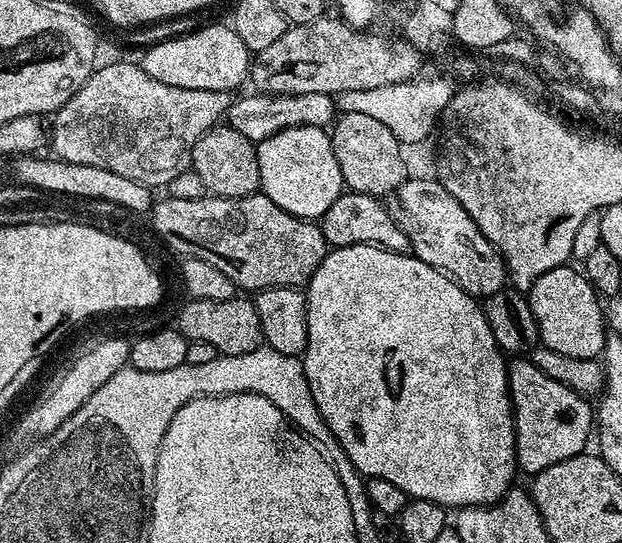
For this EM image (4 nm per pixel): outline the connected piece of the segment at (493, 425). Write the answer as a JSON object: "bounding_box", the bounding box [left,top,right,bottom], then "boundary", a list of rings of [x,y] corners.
{"bounding_box":[301,246,517,508],"boundary":[[[336,246],[325,256],[325,260],[321,260],[321,264],[317,268],[317,272],[313,272],[310,282],[305,287],[307,296],[307,319],[309,320],[309,340],[305,352],[301,355],[301,361],[305,368],[305,380],[309,380],[309,392],[313,392],[313,400],[317,400],[317,408],[321,412],[321,416],[325,420],[325,424],[329,424],[329,428],[333,432],[333,436],[341,444],[341,448],[349,456],[349,460],[359,473],[367,478],[380,478],[381,480],[389,480],[389,484],[397,484],[397,488],[401,488],[401,492],[405,492],[408,499],[420,498],[421,500],[429,500],[435,502],[438,506],[444,508],[458,508],[461,506],[490,506],[493,502],[498,502],[508,490],[512,489],[511,482],[517,475],[517,463],[515,460],[515,417],[511,411],[511,393],[507,387],[507,368],[509,365],[504,351],[500,350],[497,340],[493,340],[493,332],[489,328],[489,324],[483,315],[483,307],[472,295],[469,295],[455,283],[452,278],[446,278],[437,268],[433,268],[429,264],[425,264],[421,259],[411,254],[394,254],[388,250],[382,250],[379,246]]]}

